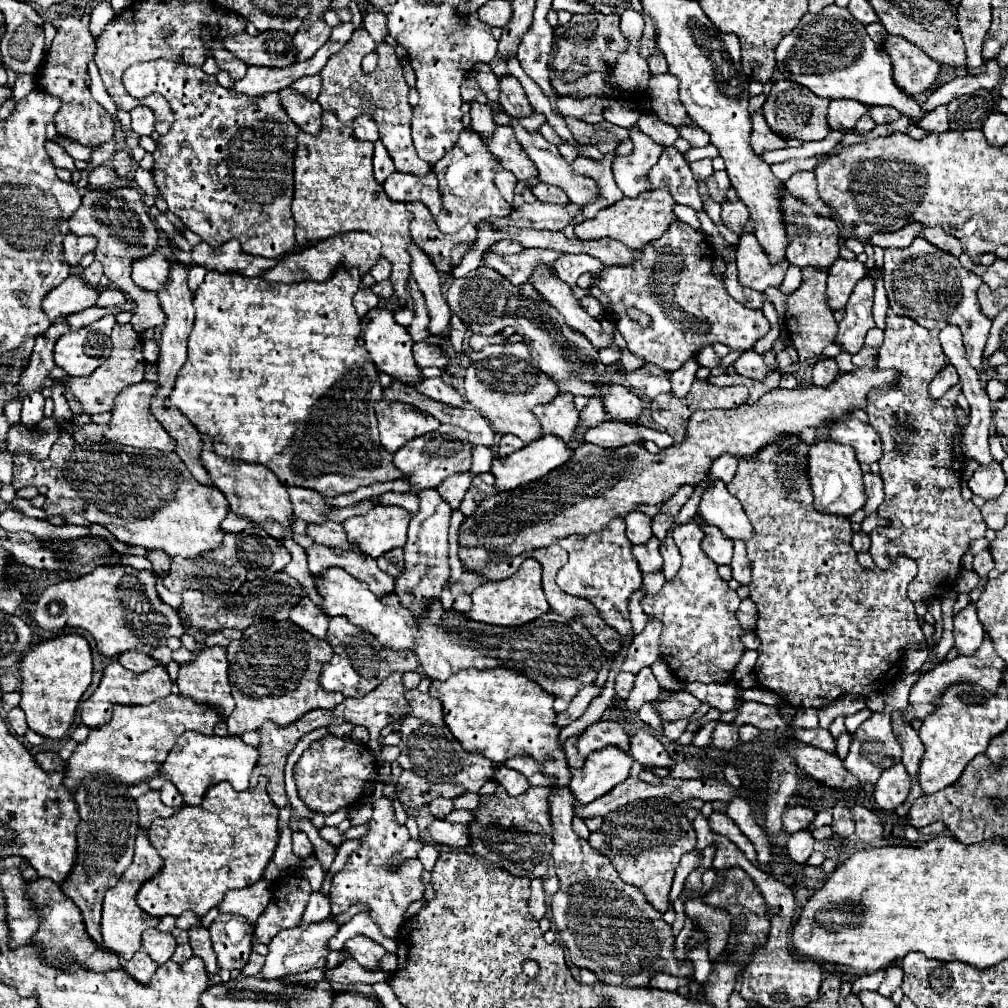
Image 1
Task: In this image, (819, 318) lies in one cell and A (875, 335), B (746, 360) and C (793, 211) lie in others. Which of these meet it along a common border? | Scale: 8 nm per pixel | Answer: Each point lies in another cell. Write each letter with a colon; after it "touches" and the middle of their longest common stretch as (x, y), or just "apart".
A: apart
B: apart
C: touches (815, 265)

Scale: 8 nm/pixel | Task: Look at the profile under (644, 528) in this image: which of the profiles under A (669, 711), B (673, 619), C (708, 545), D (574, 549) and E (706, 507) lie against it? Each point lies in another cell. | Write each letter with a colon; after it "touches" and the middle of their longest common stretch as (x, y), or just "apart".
A: apart
B: apart
C: apart
D: touches (625, 532)
E: apart

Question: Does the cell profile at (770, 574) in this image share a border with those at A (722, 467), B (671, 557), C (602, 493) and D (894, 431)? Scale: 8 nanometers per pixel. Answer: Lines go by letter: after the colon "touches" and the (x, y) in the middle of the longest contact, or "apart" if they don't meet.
A: touches (735, 472)
B: apart
C: touches (769, 443)
D: touches (911, 580)

